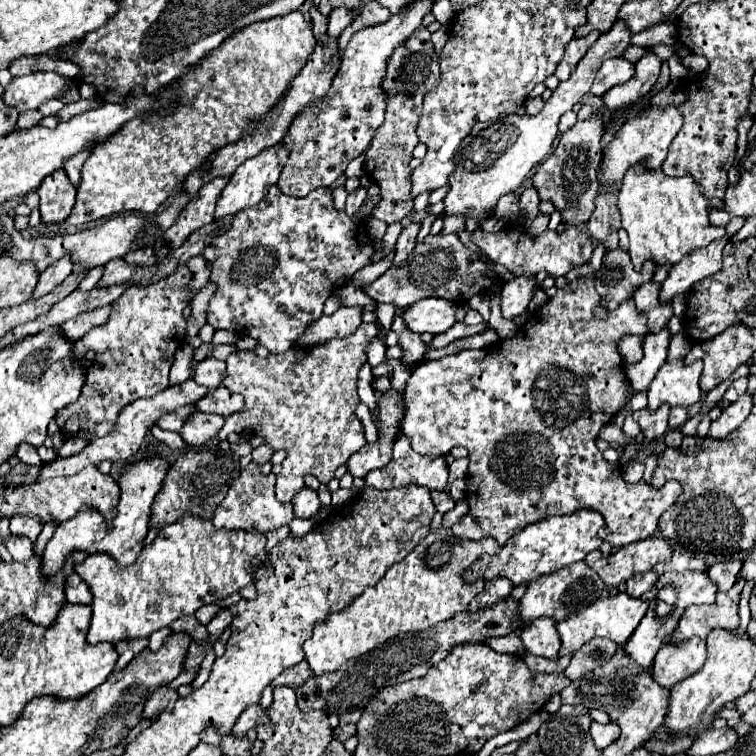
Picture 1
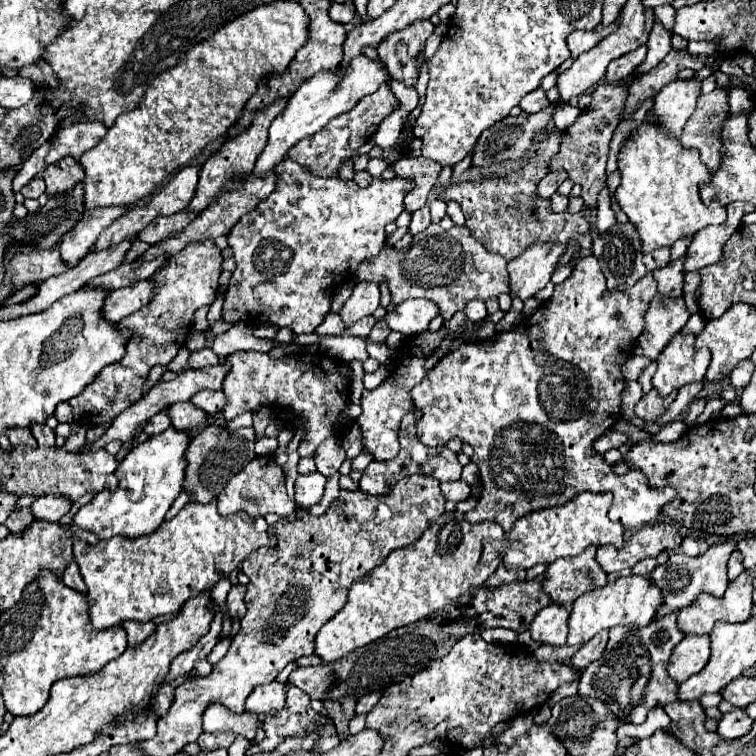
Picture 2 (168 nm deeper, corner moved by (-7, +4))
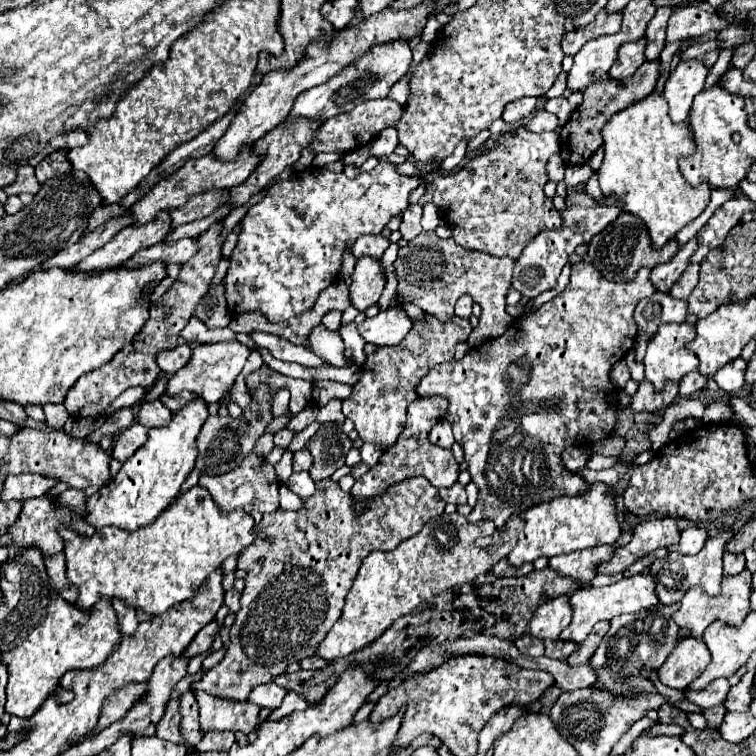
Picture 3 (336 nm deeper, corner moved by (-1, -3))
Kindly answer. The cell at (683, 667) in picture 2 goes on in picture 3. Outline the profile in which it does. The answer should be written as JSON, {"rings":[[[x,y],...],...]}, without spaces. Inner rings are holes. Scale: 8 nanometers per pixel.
{"rings":[[[682,639],[658,669],[658,679],[670,687],[684,691],[710,663],[710,651],[700,639]]]}

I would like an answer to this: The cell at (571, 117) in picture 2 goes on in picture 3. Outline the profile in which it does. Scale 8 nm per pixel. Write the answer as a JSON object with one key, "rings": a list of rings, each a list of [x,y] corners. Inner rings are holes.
{"rings":[[[538,111],[534,113],[534,117],[524,125],[528,131],[554,131],[558,127],[558,117],[548,113],[548,111]]]}

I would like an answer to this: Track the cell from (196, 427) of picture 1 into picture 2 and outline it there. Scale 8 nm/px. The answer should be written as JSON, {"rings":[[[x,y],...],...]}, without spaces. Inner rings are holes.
{"rings":[[[178,402],[168,408],[172,426],[176,430],[198,430],[208,422],[208,412],[196,408],[192,402]]]}

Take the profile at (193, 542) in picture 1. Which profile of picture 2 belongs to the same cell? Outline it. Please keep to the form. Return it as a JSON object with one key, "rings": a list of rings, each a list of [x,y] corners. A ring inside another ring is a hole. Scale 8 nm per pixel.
{"rings":[[[188,502],[170,522],[164,522],[154,534],[148,534],[148,536],[140,536],[136,540],[128,540],[128,538],[122,538],[122,536],[114,536],[110,540],[100,540],[96,546],[90,546],[88,542],[80,540],[80,538],[74,538],[74,560],[78,562],[80,566],[80,574],[88,586],[88,600],[92,600],[92,608],[90,608],[90,620],[92,620],[92,628],[94,630],[108,630],[108,628],[116,628],[120,626],[122,622],[126,620],[134,620],[134,622],[150,622],[154,620],[156,616],[162,616],[162,614],[176,614],[182,610],[182,606],[194,598],[196,594],[202,594],[206,590],[212,590],[216,582],[220,582],[222,578],[228,578],[230,572],[234,570],[240,570],[242,562],[258,548],[273,547],[276,545],[277,540],[268,536],[268,524],[264,518],[248,518],[248,516],[240,516],[240,514],[234,514],[234,516],[220,516],[218,510],[216,510],[216,502],[210,502],[210,504],[198,504],[198,502]]]}

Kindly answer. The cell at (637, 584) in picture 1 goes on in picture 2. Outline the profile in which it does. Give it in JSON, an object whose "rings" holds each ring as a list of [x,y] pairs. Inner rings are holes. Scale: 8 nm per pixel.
{"rings":[[[662,552],[658,558],[646,558],[646,560],[638,562],[638,564],[632,568],[632,574],[638,574],[638,576],[650,576],[650,574],[654,572],[654,568],[660,566],[660,564],[664,564],[666,560],[668,560],[666,552]]]}

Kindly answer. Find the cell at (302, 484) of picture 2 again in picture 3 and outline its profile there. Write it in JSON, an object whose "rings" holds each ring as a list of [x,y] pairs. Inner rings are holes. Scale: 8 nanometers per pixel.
{"rings":[[[300,471],[300,473],[292,473],[286,481],[284,481],[284,485],[292,491],[292,493],[296,493],[298,497],[302,497],[302,499],[306,499],[306,497],[310,497],[312,493],[314,493],[314,481],[310,479],[310,475],[308,475],[308,471]]]}

